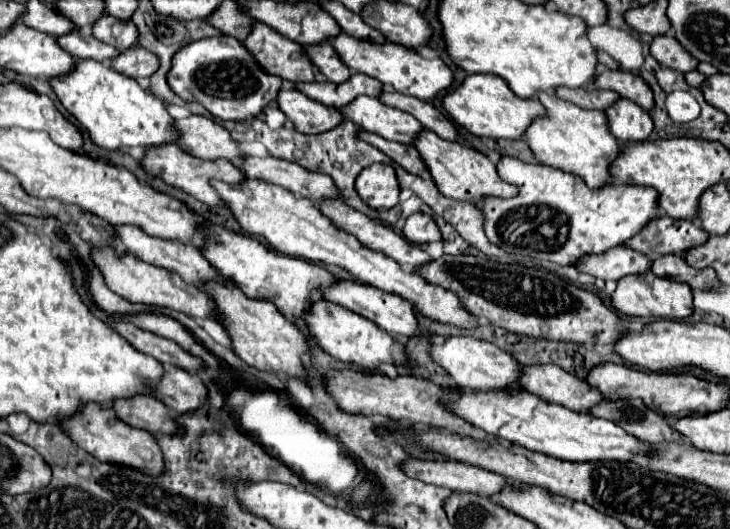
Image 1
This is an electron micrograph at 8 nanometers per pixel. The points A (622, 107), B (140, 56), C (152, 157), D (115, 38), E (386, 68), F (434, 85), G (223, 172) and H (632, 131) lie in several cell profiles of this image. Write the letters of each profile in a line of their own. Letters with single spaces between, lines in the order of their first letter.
A H
B
C G
D
E F

